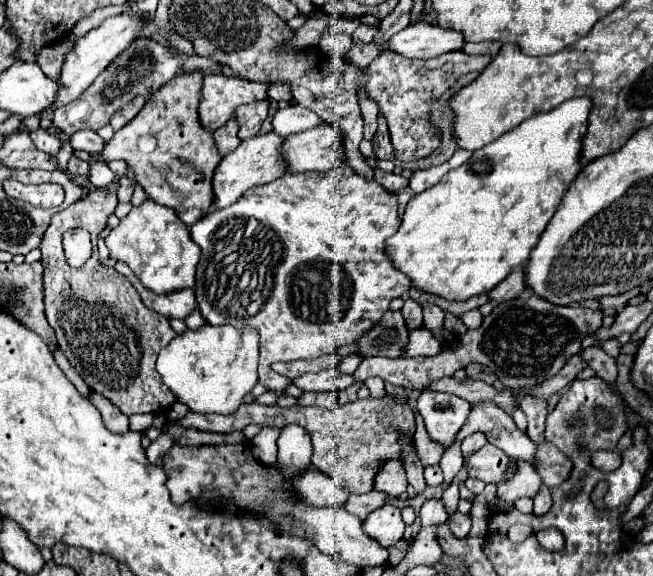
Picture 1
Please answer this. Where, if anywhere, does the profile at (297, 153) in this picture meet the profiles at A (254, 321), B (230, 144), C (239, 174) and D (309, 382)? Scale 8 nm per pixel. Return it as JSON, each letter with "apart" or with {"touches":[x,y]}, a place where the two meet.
{"A":{"touches":[314,170]},"B":"apart","C":{"touches":[281,154]},"D":"apart"}

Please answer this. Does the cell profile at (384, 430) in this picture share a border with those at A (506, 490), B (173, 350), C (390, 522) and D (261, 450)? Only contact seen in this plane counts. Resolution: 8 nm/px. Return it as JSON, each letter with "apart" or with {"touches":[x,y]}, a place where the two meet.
{"A":"apart","B":{"touches":[216,413]},"C":"apart","D":{"touches":[272,427]}}

